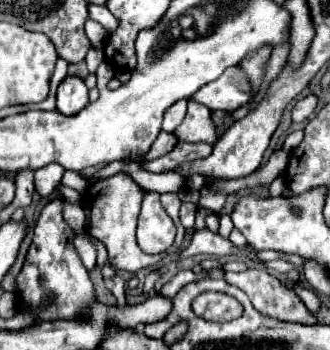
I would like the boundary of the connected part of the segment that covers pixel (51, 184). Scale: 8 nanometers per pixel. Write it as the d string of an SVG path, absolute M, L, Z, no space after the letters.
M54 164L44 166L42 170L36 170L34 172L34 188L36 188L36 192L40 196L50 196L56 190L62 174L64 174L62 166L54 166Z

